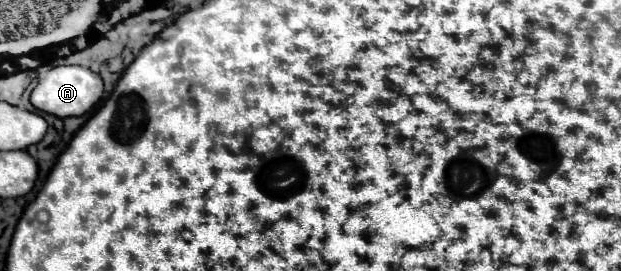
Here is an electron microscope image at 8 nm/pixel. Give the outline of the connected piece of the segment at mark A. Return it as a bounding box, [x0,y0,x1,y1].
[31,66,103,118]

